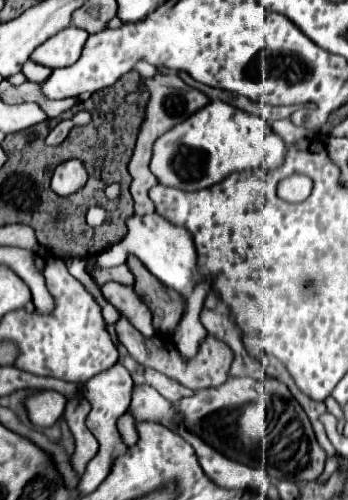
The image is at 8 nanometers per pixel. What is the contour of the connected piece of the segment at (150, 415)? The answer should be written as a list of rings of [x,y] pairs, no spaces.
[[[147,385],[135,386],[129,410],[133,410],[137,414],[137,418],[141,418],[145,422],[163,424],[165,418],[169,418],[169,420],[173,418],[171,402],[165,400],[157,390],[153,390],[151,386]]]

